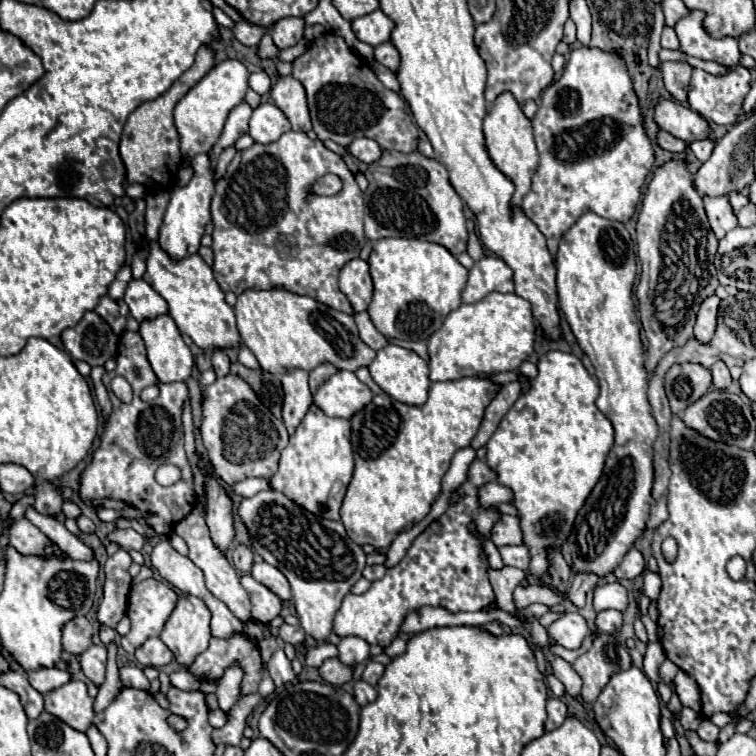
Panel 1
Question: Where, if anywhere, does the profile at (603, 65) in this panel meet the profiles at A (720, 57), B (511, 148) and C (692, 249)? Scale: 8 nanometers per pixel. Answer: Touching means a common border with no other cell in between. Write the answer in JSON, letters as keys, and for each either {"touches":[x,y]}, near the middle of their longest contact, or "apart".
{"A":"apart","B":{"touches":[537,163]},"C":{"touches":[638,206]}}

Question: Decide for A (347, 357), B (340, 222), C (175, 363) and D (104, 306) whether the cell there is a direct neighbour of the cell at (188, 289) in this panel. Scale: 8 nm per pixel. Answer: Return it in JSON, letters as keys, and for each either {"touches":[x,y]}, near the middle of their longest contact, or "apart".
{"A":{"touches":[236,325]},"B":{"touches":[216,281]},"C":{"touches":[174,323]},"D":"apart"}

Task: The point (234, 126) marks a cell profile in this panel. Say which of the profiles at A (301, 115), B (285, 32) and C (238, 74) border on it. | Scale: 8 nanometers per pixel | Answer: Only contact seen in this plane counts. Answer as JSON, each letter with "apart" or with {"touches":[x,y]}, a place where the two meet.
{"A":"apart","B":"apart","C":{"touches":[224,123]}}

